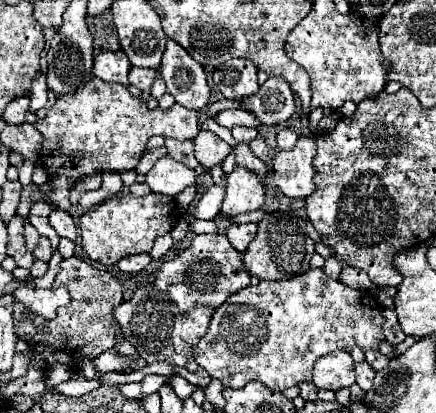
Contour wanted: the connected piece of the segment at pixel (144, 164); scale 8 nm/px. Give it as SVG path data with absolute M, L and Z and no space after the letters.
M157 148L157 150L153 150L153 152L145 152L145 154L141 156L135 172L137 172L137 174L147 174L147 172L153 168L153 164L155 164L159 158L163 158L165 154L167 154L165 148Z

